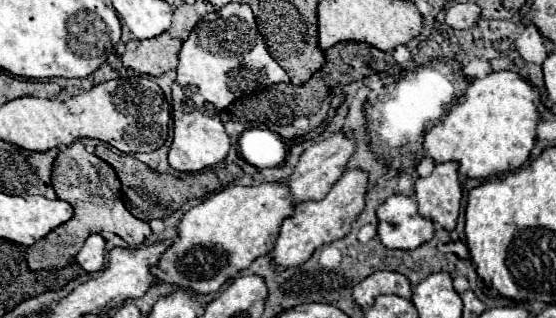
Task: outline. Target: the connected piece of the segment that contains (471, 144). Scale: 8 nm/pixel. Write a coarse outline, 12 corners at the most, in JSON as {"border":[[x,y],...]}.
{"border":[[475,79],[427,131],[425,157],[485,179],[535,145],[539,91]]}

